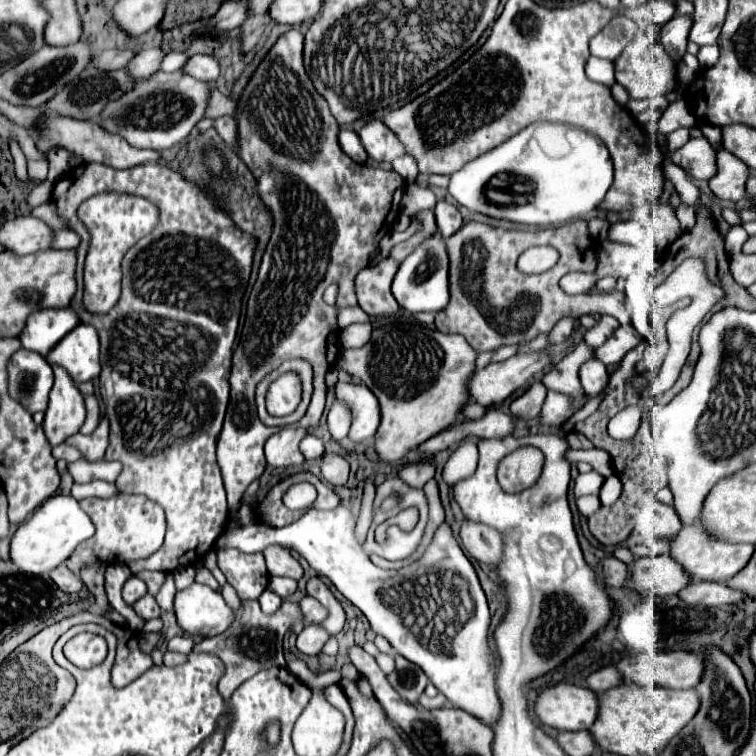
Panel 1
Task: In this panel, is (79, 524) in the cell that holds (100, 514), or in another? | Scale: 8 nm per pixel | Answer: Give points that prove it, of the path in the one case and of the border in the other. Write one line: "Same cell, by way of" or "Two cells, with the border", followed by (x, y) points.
Two cells, with the border (65, 565), (67, 559), (75, 552), (75, 549), (81, 543), (87, 541), (87, 539), (93, 537), (96, 531), (91, 518), (83, 511), (79, 502)

